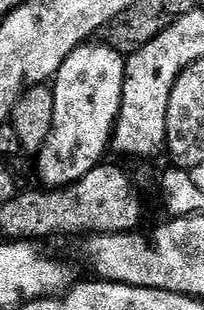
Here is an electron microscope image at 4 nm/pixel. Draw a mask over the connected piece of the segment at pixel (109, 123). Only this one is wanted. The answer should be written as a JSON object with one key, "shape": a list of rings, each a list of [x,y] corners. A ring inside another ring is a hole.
{"shape":[[[96,43],[80,45],[68,56],[55,76],[60,81],[60,89],[51,86],[54,95],[54,123],[46,143],[34,157],[36,173],[40,176],[39,184],[50,189],[64,189],[67,185],[74,184],[75,181],[81,181],[90,171],[100,166],[105,160],[104,152],[109,152],[120,108],[123,107],[124,80],[127,77],[125,54],[119,53],[108,43],[92,44]]]}

